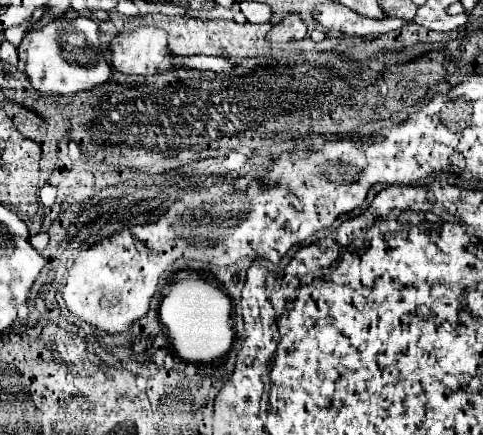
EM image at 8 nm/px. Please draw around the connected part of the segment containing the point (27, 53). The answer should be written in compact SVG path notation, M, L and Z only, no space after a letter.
M55 17L45 27L31 31L21 41L17 51L21 69L31 79L33 89L39 93L69 95L85 91L107 81L111 75L107 57L101 55L103 47L99 41L99 27L89 17Z

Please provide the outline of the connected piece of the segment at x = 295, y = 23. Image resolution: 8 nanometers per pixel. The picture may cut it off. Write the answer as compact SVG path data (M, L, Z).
M295 11L287 13L287 15L281 19L281 23L277 23L277 25L267 33L267 37L269 37L271 43L289 41L289 39L301 39L301 37L305 37L305 35L307 35L307 25L305 25L305 21L303 21Z

